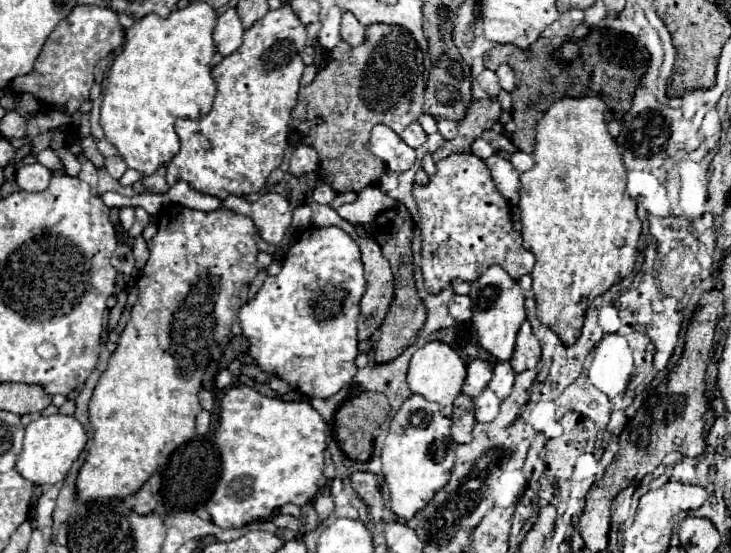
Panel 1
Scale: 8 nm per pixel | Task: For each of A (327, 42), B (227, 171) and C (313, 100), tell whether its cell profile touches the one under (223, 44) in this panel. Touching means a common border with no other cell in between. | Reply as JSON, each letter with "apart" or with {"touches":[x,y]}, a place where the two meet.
{"A":"apart","B":{"touches":[238,47]},"C":"apart"}

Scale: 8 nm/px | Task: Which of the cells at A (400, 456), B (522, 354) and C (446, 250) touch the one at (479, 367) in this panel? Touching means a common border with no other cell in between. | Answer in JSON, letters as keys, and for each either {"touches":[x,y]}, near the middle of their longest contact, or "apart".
{"A":"apart","B":"apart","C":"apart"}

